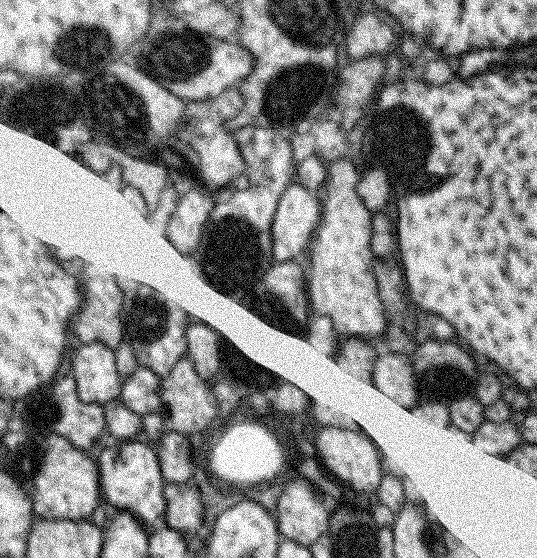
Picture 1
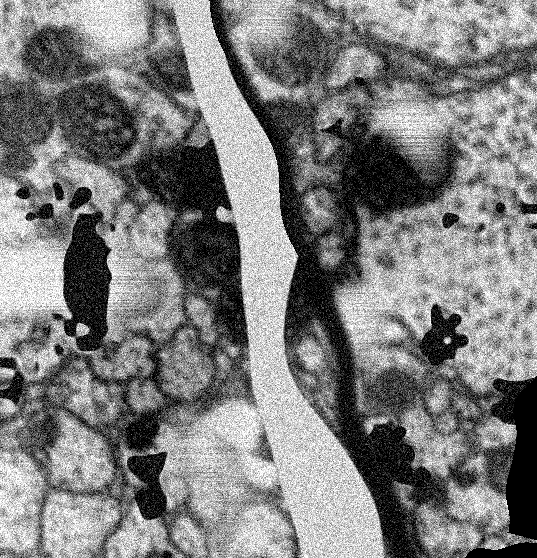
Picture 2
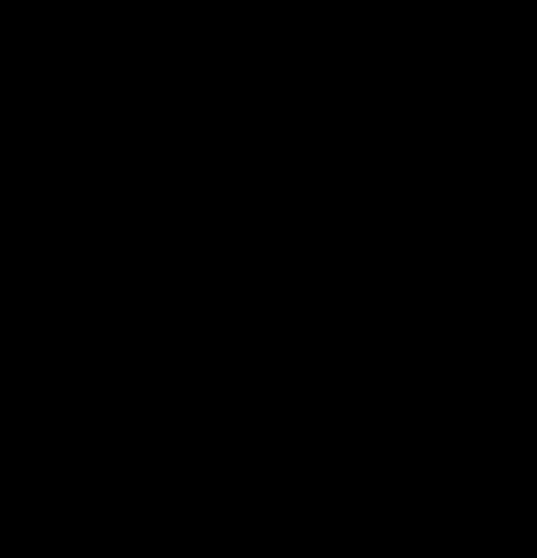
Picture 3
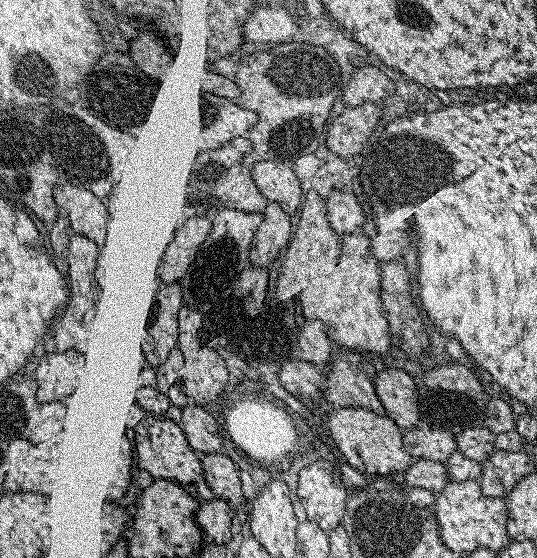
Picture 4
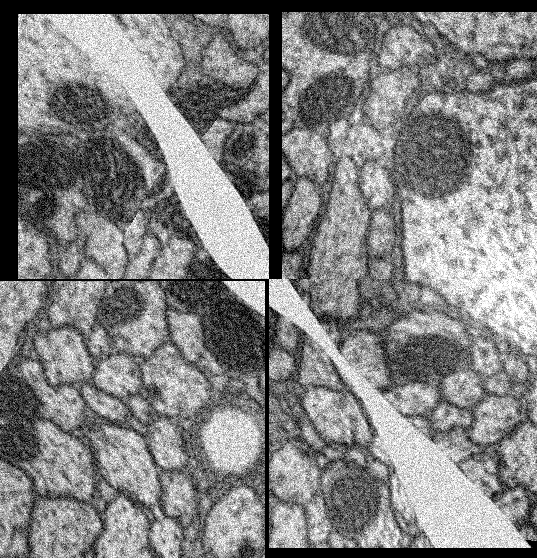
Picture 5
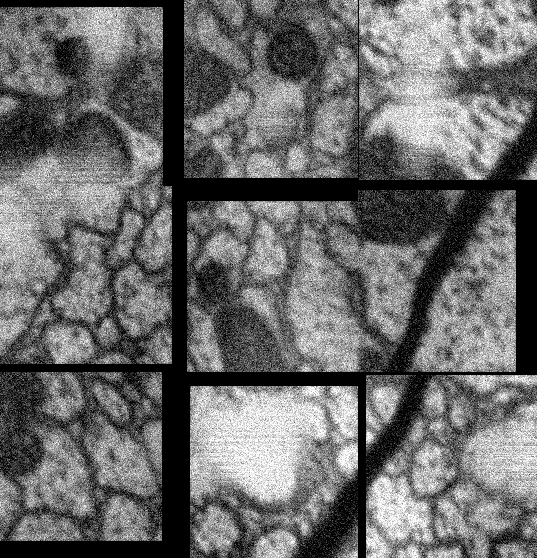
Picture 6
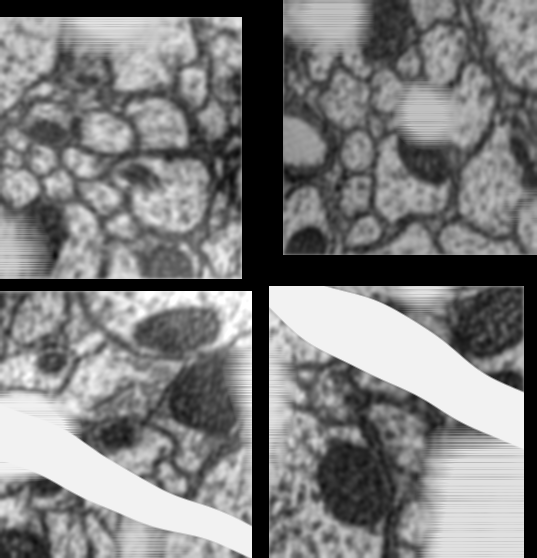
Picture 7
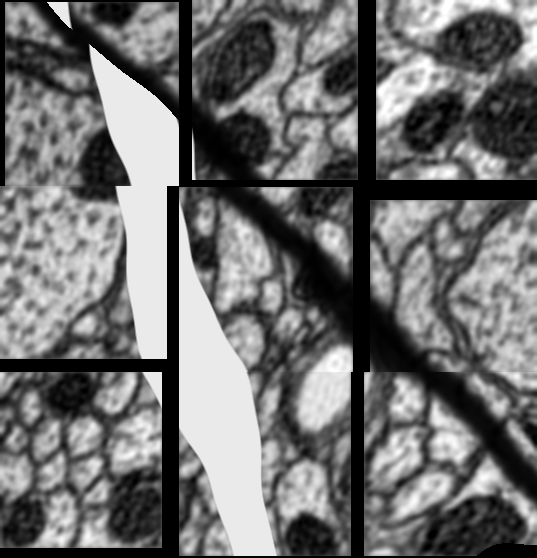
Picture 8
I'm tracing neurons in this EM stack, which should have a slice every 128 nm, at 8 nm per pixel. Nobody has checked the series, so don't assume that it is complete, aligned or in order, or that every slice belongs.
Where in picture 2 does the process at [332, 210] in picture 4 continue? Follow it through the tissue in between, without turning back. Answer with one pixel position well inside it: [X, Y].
[318, 209]

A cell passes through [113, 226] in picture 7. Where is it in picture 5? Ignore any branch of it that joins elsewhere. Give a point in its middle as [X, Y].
[379, 471]

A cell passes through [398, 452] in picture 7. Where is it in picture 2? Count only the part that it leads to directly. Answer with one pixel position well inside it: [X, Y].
[334, 113]

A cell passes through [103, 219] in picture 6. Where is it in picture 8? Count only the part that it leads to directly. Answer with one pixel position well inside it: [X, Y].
[401, 215]

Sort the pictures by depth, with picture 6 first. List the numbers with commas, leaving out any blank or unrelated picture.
6, 4, 5, 1, 2, 8, 7

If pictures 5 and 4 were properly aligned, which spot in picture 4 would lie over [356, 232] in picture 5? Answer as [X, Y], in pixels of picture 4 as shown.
[331, 256]

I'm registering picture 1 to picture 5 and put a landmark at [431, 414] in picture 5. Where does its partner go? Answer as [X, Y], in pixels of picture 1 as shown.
[402, 481]

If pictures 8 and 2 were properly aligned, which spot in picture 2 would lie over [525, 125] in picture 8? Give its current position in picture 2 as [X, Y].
[10, 125]

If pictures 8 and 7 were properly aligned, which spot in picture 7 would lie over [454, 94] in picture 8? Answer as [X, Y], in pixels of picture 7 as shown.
[157, 379]

